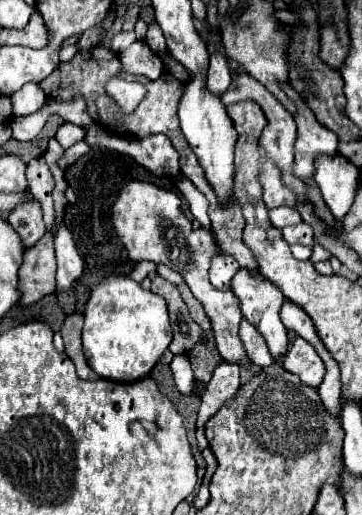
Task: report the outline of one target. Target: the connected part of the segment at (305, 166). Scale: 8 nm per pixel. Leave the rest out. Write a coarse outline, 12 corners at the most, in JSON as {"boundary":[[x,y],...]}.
{"boundary":[[293,88],[293,174],[313,176],[313,154],[337,150],[337,136],[321,126]]}

